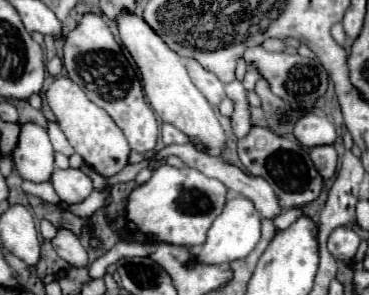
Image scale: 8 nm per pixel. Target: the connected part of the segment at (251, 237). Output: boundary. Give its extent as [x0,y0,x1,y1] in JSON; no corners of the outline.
[195,197,261,265]

